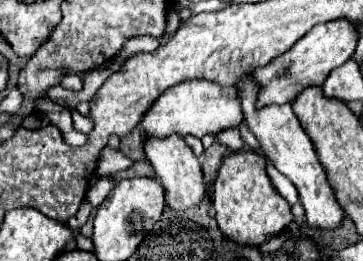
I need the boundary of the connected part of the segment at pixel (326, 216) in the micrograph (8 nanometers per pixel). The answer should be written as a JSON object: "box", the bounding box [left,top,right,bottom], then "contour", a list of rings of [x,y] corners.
{"box":[234,74,344,228],"contour":[[[250,74],[242,76],[234,86],[236,86],[240,102],[242,102],[244,120],[248,124],[250,132],[258,138],[260,148],[264,150],[268,160],[276,166],[276,170],[282,172],[286,178],[290,178],[292,184],[298,188],[300,202],[306,210],[308,224],[318,226],[318,228],[338,228],[342,222],[344,210],[340,208],[338,200],[334,198],[334,192],[326,180],[324,168],[318,162],[318,154],[316,154],[316,146],[312,144],[312,138],[308,138],[308,134],[304,132],[304,126],[300,124],[300,120],[296,120],[296,114],[292,112],[290,104],[284,104],[284,106],[270,104],[264,108],[256,108],[256,98],[258,98],[260,86]]]}

